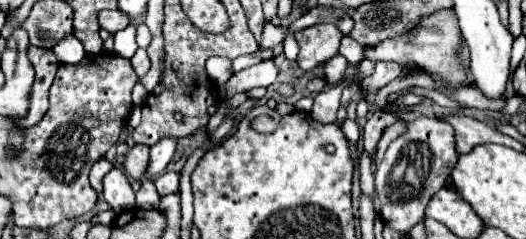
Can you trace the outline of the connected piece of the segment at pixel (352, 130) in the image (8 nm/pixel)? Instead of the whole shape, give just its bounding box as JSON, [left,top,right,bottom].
[342,119,360,143]

